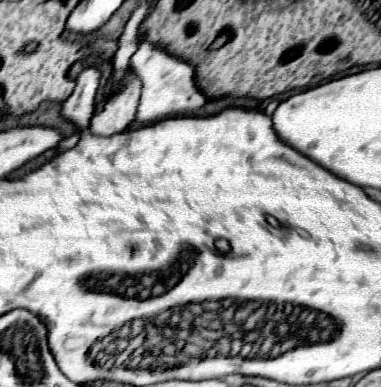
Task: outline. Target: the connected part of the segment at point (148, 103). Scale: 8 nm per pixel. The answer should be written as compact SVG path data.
M141 43L137 47L131 57L131 67L143 81L143 95L135 117L135 121L139 123L157 123L177 115L193 115L207 103L207 99L195 85L195 69L187 61L173 57L153 43Z

